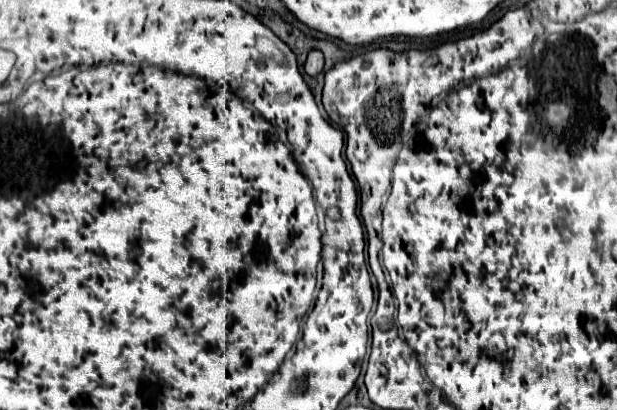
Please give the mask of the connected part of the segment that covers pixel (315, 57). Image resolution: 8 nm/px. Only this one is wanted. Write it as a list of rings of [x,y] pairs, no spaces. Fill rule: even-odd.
[[[319,49],[309,51],[305,71],[307,71],[307,75],[319,75],[323,71],[323,53]]]

